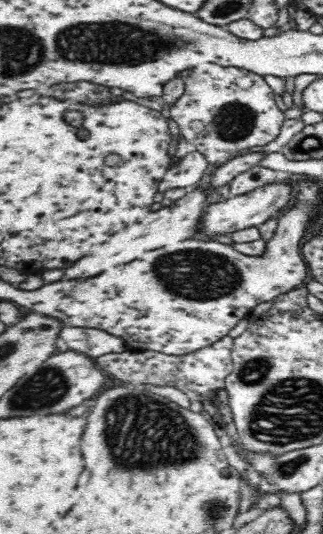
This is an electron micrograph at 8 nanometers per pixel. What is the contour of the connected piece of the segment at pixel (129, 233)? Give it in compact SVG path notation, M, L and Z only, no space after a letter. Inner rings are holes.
M192 186L182 198L173 201L170 206L161 207L157 211L151 211L139 223L128 225L108 238L104 244L95 247L92 252L86 254L74 262L70 268L66 268L62 280L94 278L105 270L120 265L126 265L133 260L142 257L149 250L169 245L174 241L188 240L197 233L200 220L206 205L206 190L202 186Z

